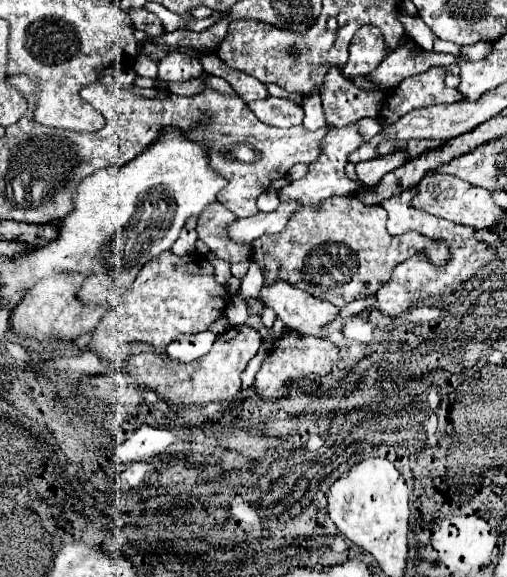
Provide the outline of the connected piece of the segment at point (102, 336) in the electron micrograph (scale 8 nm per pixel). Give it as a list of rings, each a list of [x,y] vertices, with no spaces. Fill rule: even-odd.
[[[166,251],[156,259],[150,259],[138,271],[136,279],[130,281],[130,285],[118,285],[104,273],[86,275],[78,296],[86,305],[107,303],[109,306],[106,315],[94,329],[88,349],[100,359],[122,361],[130,357],[126,347],[130,341],[152,343],[156,353],[162,353],[180,333],[208,329],[214,321],[224,317],[230,291],[226,285],[216,283],[214,267],[204,255],[192,253],[178,257]]]

